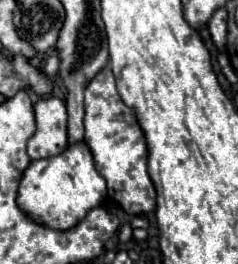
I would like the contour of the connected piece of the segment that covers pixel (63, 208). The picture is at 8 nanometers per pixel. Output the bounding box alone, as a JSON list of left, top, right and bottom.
[18,140,106,226]

